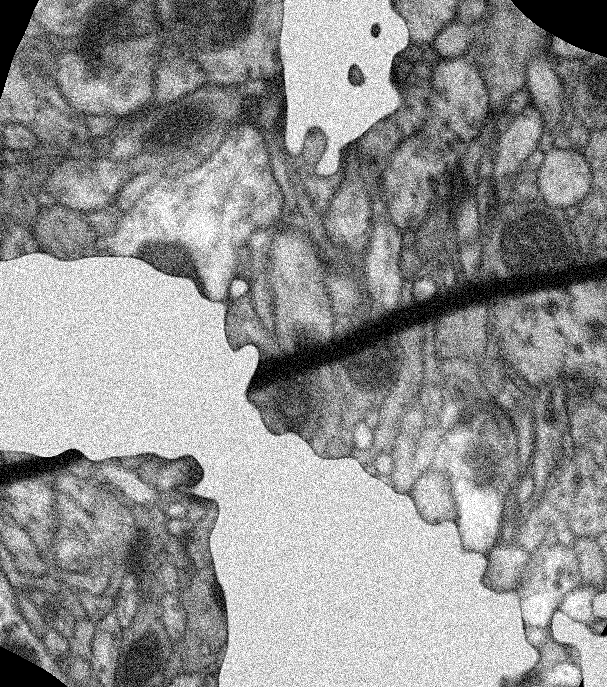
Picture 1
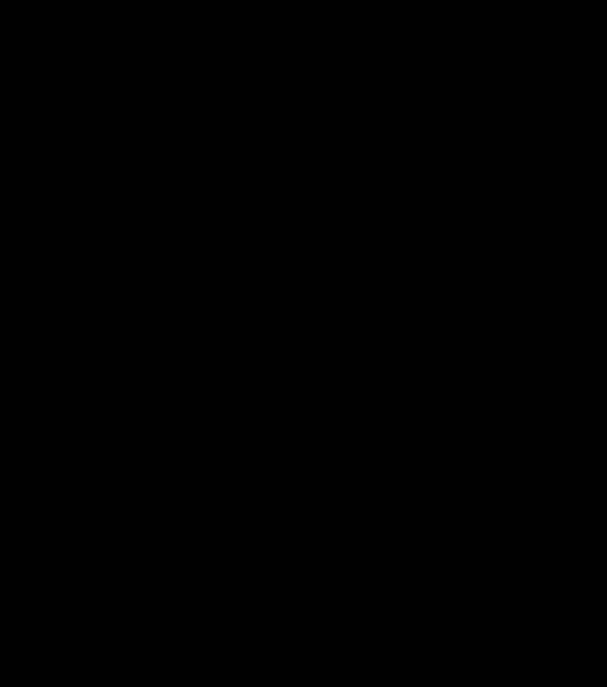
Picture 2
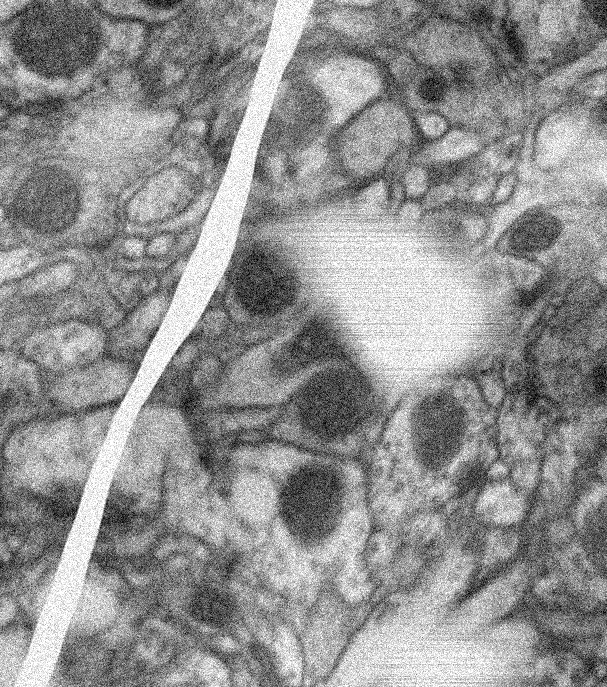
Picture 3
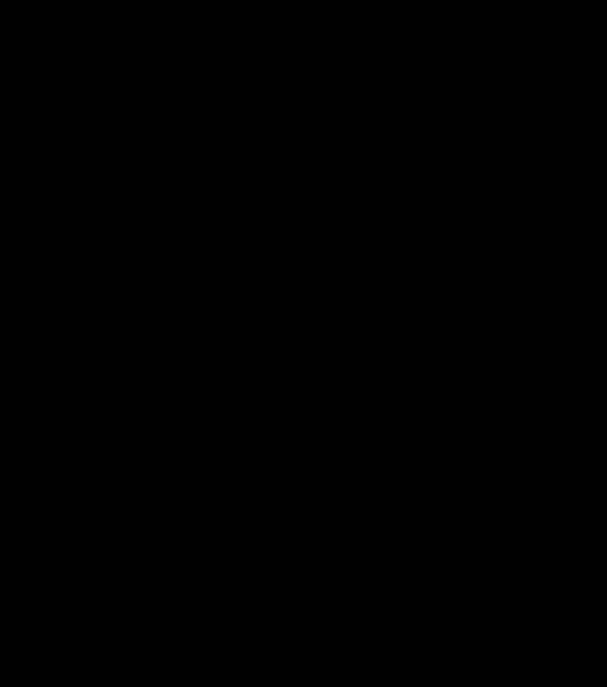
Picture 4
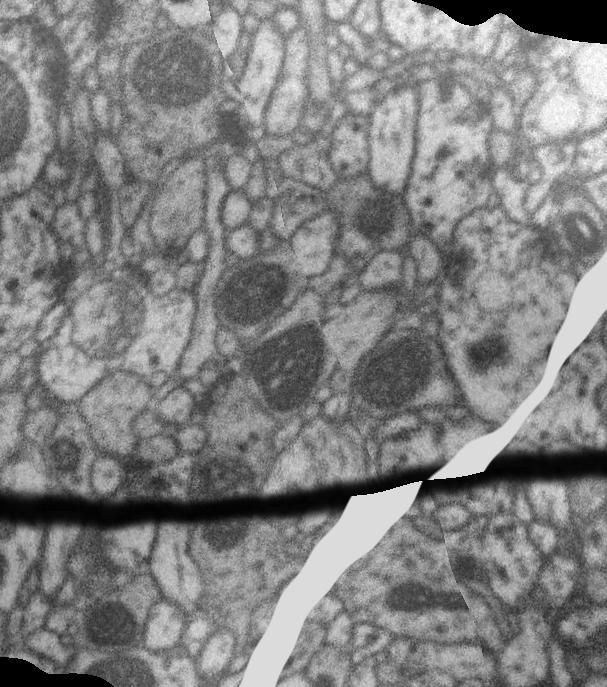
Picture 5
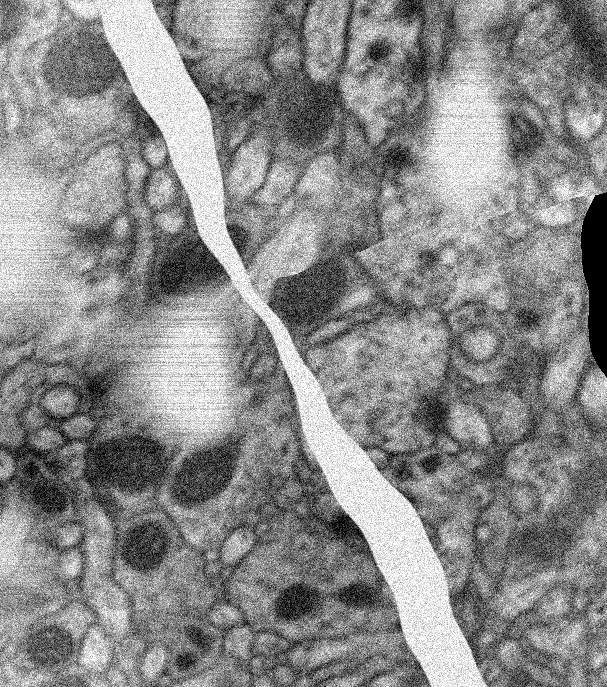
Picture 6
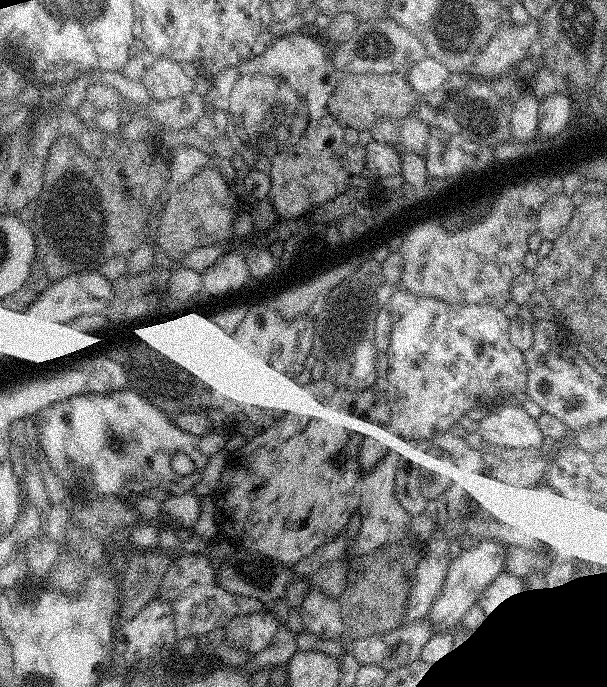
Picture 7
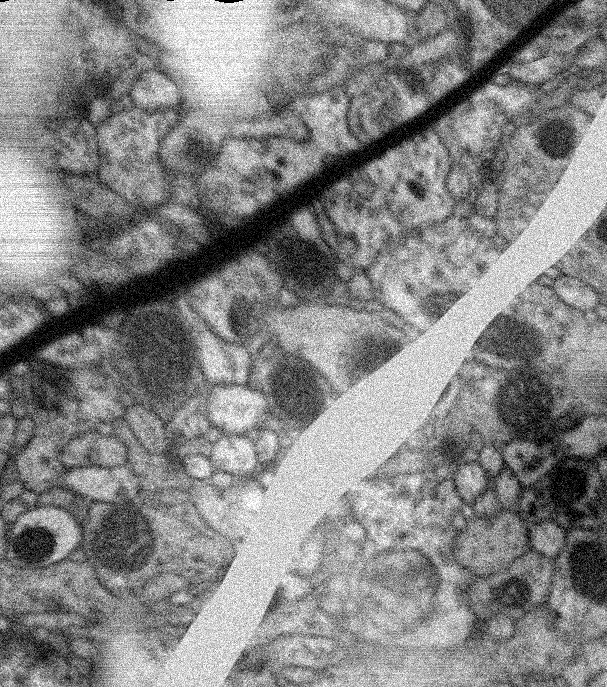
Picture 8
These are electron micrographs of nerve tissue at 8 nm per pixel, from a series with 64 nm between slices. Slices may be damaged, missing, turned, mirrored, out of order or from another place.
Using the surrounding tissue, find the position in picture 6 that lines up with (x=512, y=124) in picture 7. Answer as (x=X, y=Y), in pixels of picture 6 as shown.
(x=65, y=523)

